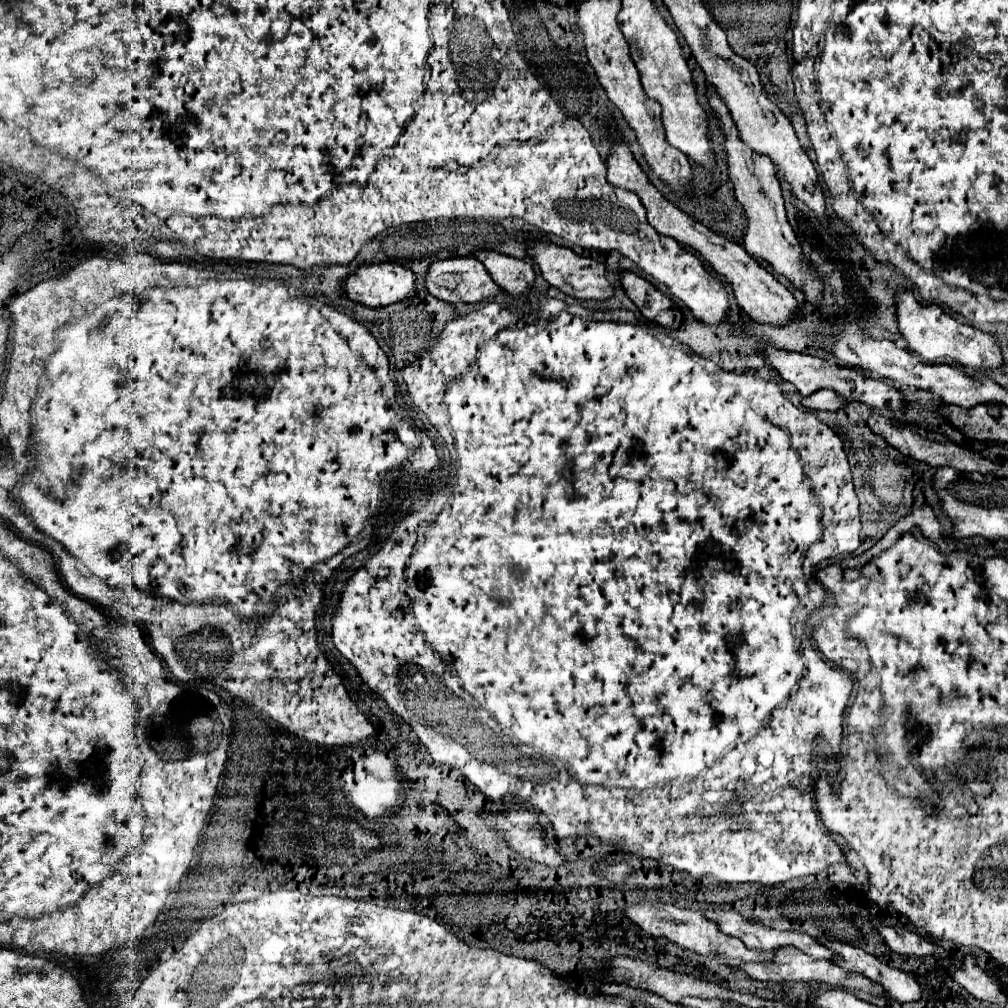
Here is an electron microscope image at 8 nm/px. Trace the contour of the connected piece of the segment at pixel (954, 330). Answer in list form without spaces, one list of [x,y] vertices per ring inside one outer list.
[[[910,288],[898,290],[894,294],[896,302],[896,316],[898,316],[898,330],[902,338],[908,342],[908,348],[918,354],[926,362],[936,362],[936,358],[948,358],[960,362],[968,368],[998,368],[1004,358],[1000,348],[996,346],[994,338],[986,332],[980,332],[968,324],[954,320],[948,312],[944,312],[938,304],[920,304]]]

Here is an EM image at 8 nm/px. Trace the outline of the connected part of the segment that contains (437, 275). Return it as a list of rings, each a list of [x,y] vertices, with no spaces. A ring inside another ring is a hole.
[[[474,256],[434,262],[426,276],[426,288],[432,292],[434,298],[444,300],[448,304],[478,304],[478,302],[482,302],[486,298],[494,298],[502,292],[500,286],[490,278],[484,264],[480,264],[480,260],[476,260]]]

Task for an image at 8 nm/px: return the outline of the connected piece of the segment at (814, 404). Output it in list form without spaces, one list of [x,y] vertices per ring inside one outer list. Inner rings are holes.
[[[826,388],[826,390],[814,392],[808,398],[802,398],[802,404],[806,408],[812,408],[812,410],[832,410],[832,412],[836,412],[838,408],[844,408],[846,400],[840,398],[840,396],[836,396],[830,388]]]

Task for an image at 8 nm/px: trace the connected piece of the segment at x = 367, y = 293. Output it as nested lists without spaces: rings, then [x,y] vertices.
[[[396,264],[360,266],[356,274],[346,278],[346,294],[366,306],[390,306],[402,300],[416,298],[416,276],[412,270]]]

